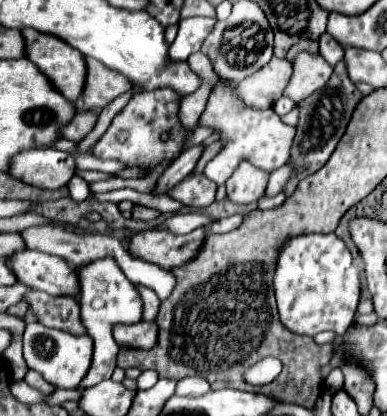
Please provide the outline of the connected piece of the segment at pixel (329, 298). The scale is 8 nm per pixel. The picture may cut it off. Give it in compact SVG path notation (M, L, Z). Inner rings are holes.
M310 233L294 237L282 247L274 275L274 289L280 321L288 331L310 337L322 331L342 335L342 331L346 331L354 321L362 281L342 239L334 233Z

